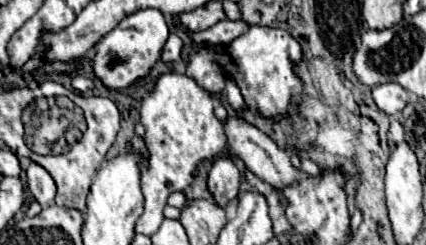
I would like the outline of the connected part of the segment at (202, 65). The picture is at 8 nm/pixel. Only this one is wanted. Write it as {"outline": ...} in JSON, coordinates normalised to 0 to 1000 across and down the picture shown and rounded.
{"outline":[[[491,208],[462,216],[434,290],[439,314],[448,314],[472,363],[481,363],[495,388],[519,388],[528,363],[528,306],[523,282],[505,257],[500,224]]]}

